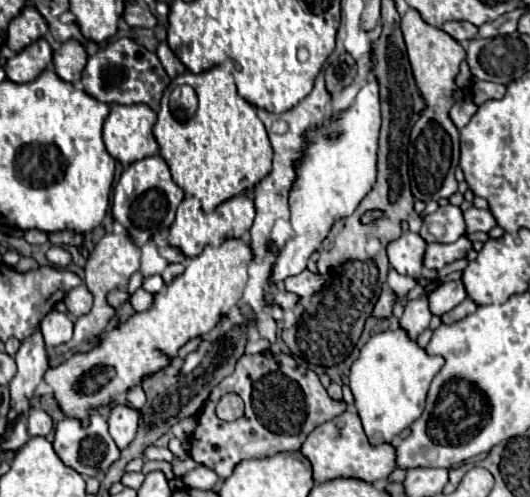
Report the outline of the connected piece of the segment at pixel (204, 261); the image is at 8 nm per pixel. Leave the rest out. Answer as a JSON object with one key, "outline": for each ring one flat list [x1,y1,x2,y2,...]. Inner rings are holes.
{"outline":[[226,240,222,246,214,248,214,246,206,246,204,252,196,258,190,260,190,264,186,266,186,270,176,276,170,284,166,284,160,292,154,294,152,306,144,312,134,312,128,320,118,322,114,328,108,328,94,344,92,350,88,352,76,352,72,354,68,360,64,360,58,368,48,368,44,374,44,382,54,390,54,400,58,402,60,412,66,418,80,418,80,422,88,422,88,414,92,414,92,410,100,408,100,406,112,406,114,400,124,398,124,394,132,388,142,384,144,380,152,378,156,372,164,370,170,366,172,358,178,356,178,350,192,338,202,336,206,332,210,332,222,316,228,314,228,310,232,306,238,304,238,300,242,298,246,280,248,280,248,264,252,262,252,250,246,242,242,240],[94,366,112,366,116,370,116,378,108,382,108,386,104,386,100,392,96,392,94,396,88,394,80,394,76,388,76,382,80,380,80,374,88,372]]}

